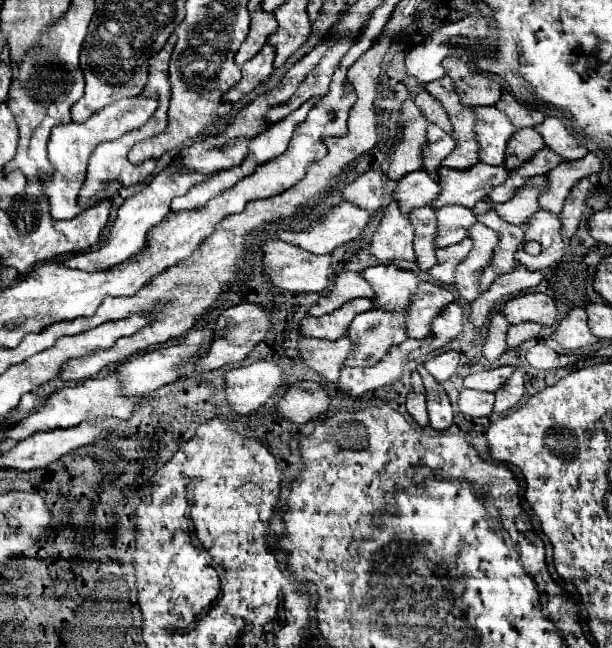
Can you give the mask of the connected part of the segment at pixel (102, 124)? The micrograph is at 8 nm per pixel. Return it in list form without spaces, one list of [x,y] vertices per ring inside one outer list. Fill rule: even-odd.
[[[139,95],[139,97],[115,101],[103,107],[99,113],[95,113],[95,117],[87,119],[85,123],[71,121],[67,125],[57,125],[51,131],[47,153],[55,173],[49,177],[47,195],[51,203],[51,215],[55,219],[73,219],[83,211],[79,209],[79,189],[83,185],[83,177],[87,175],[87,159],[93,153],[93,149],[107,139],[117,139],[131,129],[139,129],[141,125],[147,123],[147,119],[151,117],[151,113],[155,113],[155,109],[157,109],[155,95],[149,95],[149,97]]]

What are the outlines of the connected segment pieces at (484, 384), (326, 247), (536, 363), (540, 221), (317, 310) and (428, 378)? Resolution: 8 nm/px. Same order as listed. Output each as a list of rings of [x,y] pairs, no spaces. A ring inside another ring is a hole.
[[[499,367],[499,369],[491,369],[483,373],[473,373],[465,377],[465,387],[495,393],[509,379],[511,373],[513,373],[513,367]]]
[[[351,203],[333,205],[319,221],[303,231],[277,231],[281,241],[307,249],[309,253],[321,255],[331,253],[341,243],[357,239],[369,221],[369,211],[359,209]]]
[[[537,343],[535,347],[531,347],[527,351],[529,365],[535,367],[535,369],[541,369],[541,371],[553,371],[553,369],[559,369],[559,367],[567,367],[567,365],[575,363],[575,359],[577,359],[577,355],[557,353],[543,343]]]
[[[545,211],[535,213],[535,217],[531,217],[529,225],[525,227],[523,243],[527,243],[527,241],[537,241],[541,245],[541,253],[537,257],[529,255],[529,253],[525,253],[523,245],[519,245],[519,249],[515,251],[515,261],[521,263],[525,269],[541,271],[541,269],[547,269],[553,263],[557,263],[565,253],[565,241],[561,239],[559,217],[545,213]]]
[[[345,271],[345,273],[339,273],[337,279],[335,279],[335,285],[333,289],[323,295],[317,305],[313,305],[309,309],[309,315],[315,315],[315,317],[321,317],[321,315],[327,315],[335,309],[339,309],[343,303],[351,301],[351,299],[357,299],[357,297],[373,297],[373,289],[371,285],[359,275],[359,273],[351,273],[351,271]]]
[[[423,365],[417,367],[417,373],[421,375],[421,379],[425,383],[431,427],[437,429],[437,431],[449,429],[453,425],[453,409],[451,409],[451,403],[449,403],[449,397],[445,393],[445,389],[441,387],[441,383],[435,381],[435,377],[431,373],[427,373],[423,369]]]

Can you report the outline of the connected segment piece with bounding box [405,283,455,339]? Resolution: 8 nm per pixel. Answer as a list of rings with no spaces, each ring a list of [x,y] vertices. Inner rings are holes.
[[[419,283],[419,293],[411,297],[411,305],[407,305],[407,337],[423,339],[431,333],[431,323],[435,315],[449,305],[455,295],[433,283]]]

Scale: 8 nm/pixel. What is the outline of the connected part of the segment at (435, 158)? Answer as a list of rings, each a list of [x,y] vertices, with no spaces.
[[[437,125],[427,127],[427,145],[423,147],[423,171],[431,173],[437,181],[437,167],[455,149],[455,139],[445,135]]]

